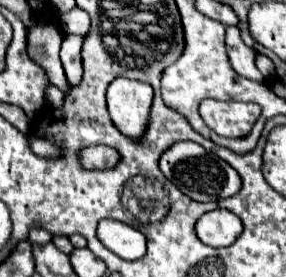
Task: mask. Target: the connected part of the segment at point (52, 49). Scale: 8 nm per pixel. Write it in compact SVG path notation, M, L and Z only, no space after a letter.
M31 27L27 33L27 53L29 57L47 73L49 81L59 87L65 94L69 90L69 84L65 79L61 59L59 59L59 45L63 41L63 35L57 27Z

